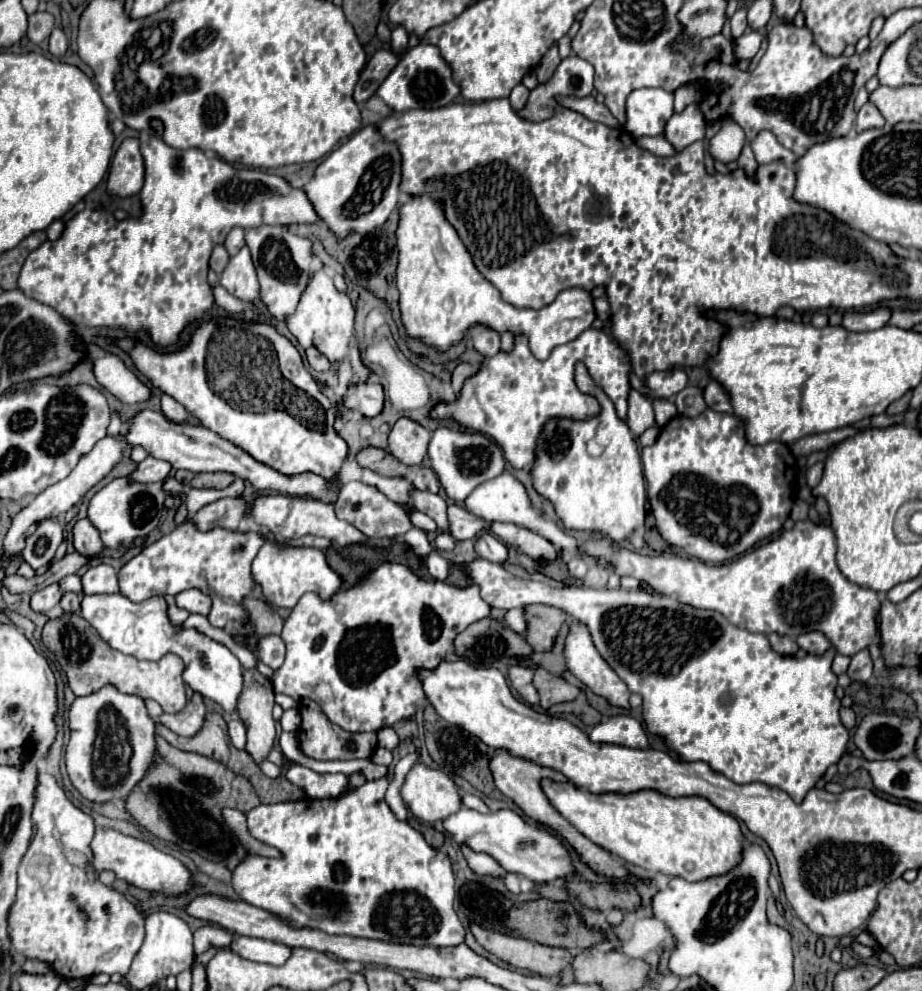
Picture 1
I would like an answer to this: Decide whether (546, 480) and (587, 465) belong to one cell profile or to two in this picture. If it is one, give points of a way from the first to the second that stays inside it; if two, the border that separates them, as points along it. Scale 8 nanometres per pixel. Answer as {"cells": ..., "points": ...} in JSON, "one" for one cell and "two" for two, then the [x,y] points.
{"cells":"one","points":[[544,476]]}

